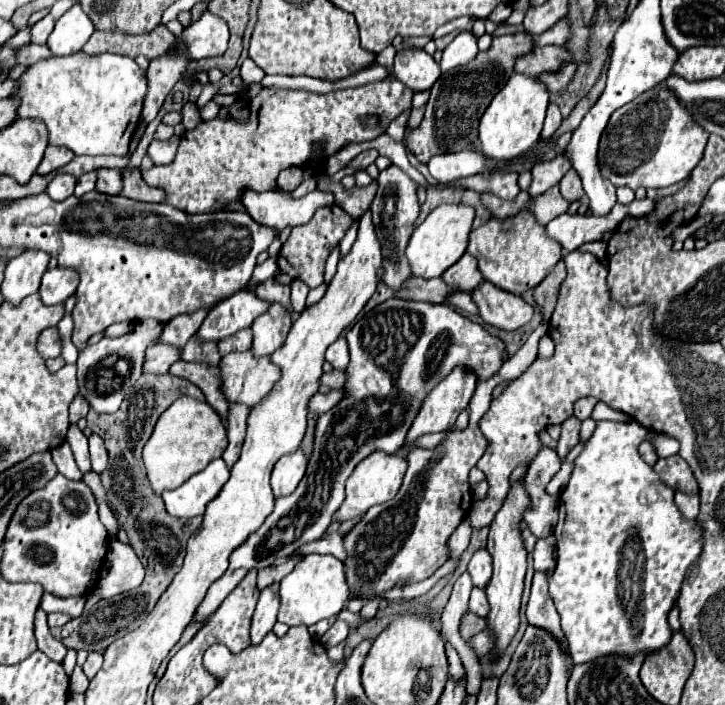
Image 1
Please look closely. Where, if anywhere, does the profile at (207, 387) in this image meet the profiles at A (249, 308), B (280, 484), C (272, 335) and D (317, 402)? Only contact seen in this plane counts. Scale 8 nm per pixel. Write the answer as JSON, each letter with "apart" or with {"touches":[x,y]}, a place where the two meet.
{"A":"apart","B":"apart","C":"apart","D":"apart"}

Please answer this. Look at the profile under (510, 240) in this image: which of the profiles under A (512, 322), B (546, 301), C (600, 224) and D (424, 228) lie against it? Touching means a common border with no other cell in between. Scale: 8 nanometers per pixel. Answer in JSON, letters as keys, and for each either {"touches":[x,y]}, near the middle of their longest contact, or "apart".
{"A":{"touches":[501,288]},"B":{"touches":[548,272]},"C":{"touches":[554,238]},"D":{"touches":[468,240]}}

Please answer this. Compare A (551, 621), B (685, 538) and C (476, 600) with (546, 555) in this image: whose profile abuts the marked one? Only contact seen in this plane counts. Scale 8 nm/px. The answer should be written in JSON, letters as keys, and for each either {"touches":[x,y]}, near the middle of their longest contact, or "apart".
{"A":{"touches":[543,573]},"B":{"touches":[555,549]},"C":"apart"}

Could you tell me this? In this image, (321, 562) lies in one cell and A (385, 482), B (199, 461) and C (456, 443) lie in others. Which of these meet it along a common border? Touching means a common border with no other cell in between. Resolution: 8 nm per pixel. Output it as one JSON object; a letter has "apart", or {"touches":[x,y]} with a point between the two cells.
{"A":"apart","B":"apart","C":{"touches":[345,577]}}

